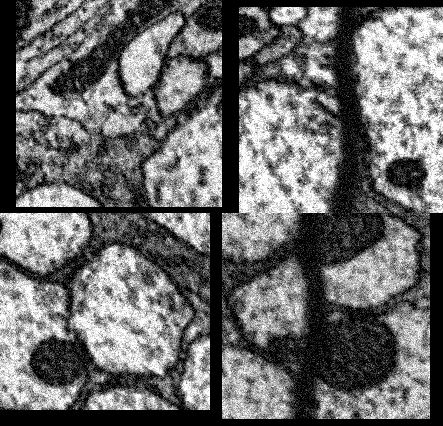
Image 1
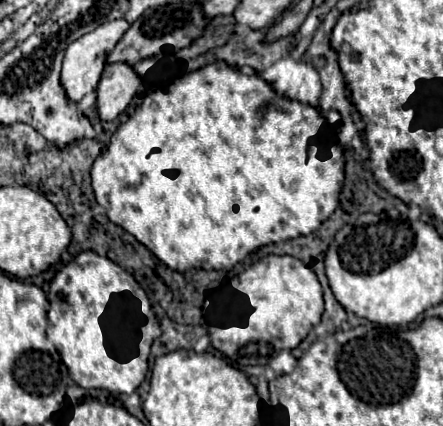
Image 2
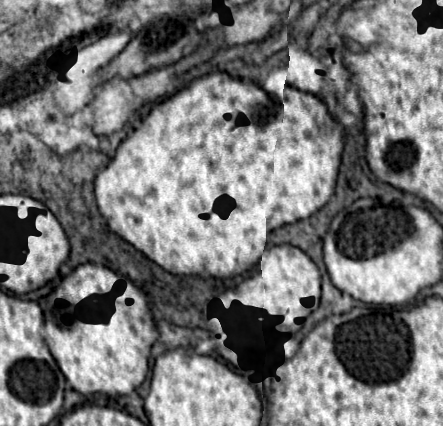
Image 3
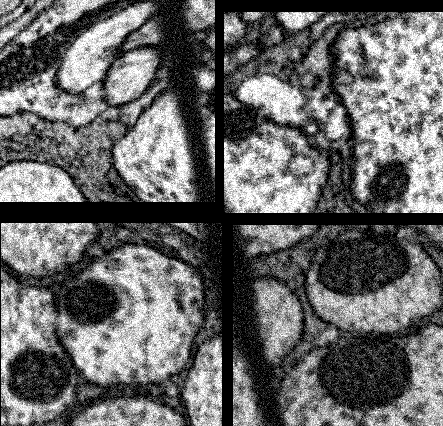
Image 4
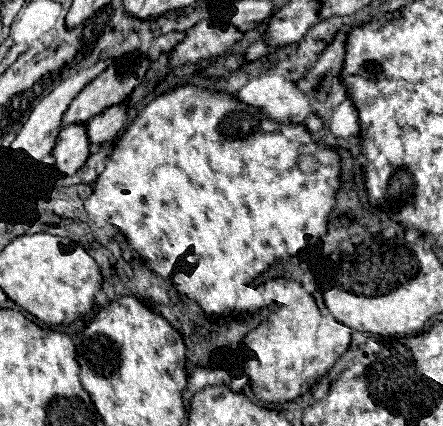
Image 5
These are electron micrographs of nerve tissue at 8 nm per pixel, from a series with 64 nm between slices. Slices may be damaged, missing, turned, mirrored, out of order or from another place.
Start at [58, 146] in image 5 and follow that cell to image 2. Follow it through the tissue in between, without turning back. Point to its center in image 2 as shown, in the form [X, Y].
[119, 84]

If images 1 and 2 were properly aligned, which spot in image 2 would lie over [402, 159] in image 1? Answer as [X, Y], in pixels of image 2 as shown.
[398, 148]

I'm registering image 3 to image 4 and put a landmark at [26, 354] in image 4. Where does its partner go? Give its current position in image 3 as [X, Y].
[22, 360]

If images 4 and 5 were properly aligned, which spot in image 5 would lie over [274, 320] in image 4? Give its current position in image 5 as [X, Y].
[322, 333]

